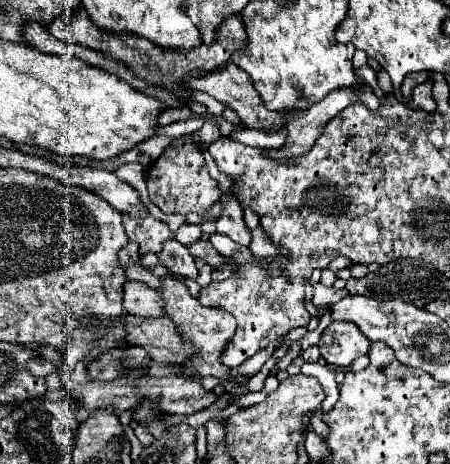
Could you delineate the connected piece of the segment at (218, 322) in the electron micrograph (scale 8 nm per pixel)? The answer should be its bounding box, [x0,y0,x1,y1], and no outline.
[161,278,249,384]

